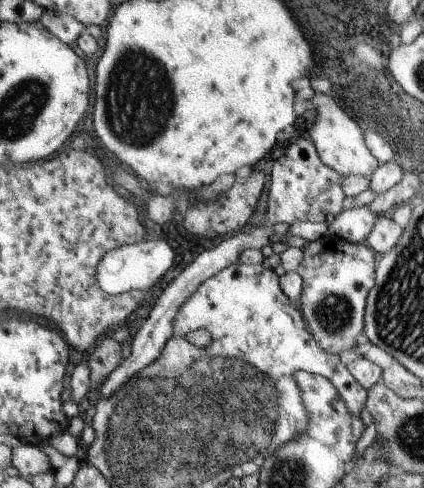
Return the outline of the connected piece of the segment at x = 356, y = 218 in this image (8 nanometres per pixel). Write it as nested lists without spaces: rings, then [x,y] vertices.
[[[354,206],[345,209],[336,219],[328,225],[329,236],[339,237],[347,243],[359,245],[367,244],[377,217],[370,211],[368,206]]]

